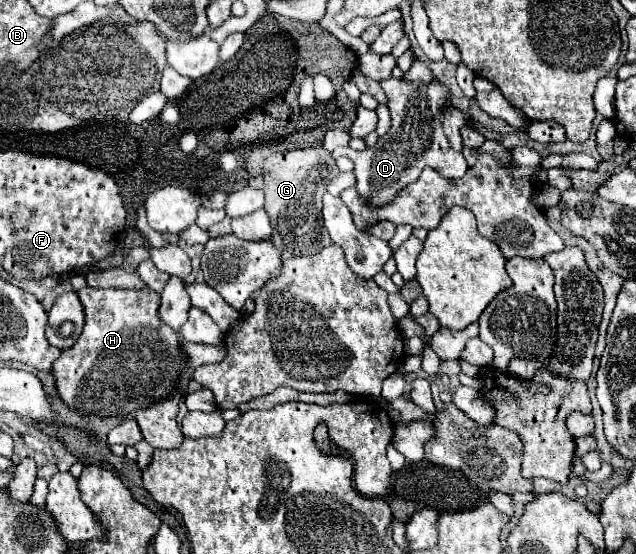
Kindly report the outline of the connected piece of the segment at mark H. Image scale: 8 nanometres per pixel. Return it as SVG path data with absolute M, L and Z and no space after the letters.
M83 287L77 295L85 307L85 327L81 339L77 339L71 349L65 349L51 367L61 399L81 413L109 417L135 415L137 409L147 407L153 399L161 399L161 395L167 395L175 387L175 379L181 373L181 355L177 355L177 343L181 341L175 331L169 331L169 327L157 319L159 293L149 287L141 291Z

